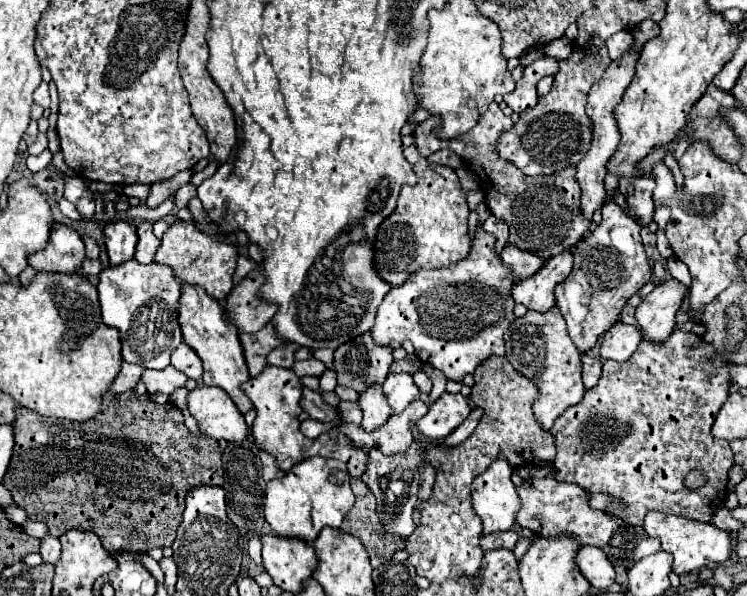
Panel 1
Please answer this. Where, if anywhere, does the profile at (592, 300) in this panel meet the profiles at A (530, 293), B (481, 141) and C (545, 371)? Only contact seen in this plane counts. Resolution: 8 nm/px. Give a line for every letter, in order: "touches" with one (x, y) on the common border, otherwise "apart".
A: touches (564, 279)
B: touches (583, 236)
C: touches (568, 331)

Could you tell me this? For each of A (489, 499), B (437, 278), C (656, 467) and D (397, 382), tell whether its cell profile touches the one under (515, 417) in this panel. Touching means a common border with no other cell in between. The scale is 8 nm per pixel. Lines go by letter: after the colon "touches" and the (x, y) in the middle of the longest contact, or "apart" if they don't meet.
A: touches (473, 481)
B: touches (488, 357)
C: touches (554, 446)
D: apart

